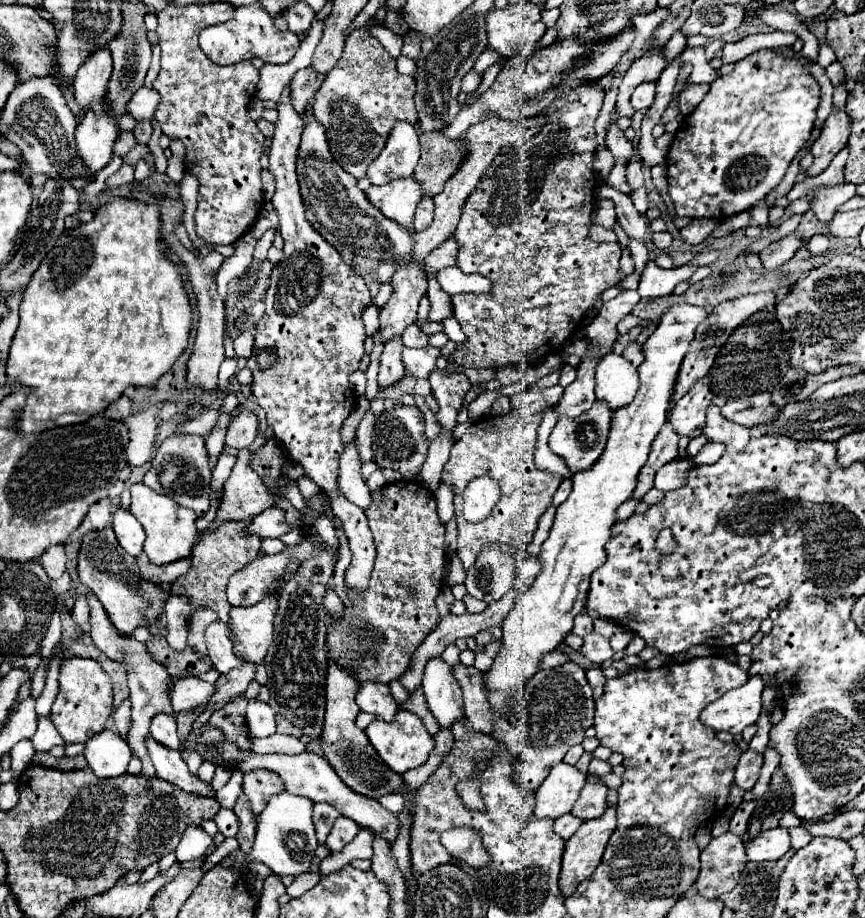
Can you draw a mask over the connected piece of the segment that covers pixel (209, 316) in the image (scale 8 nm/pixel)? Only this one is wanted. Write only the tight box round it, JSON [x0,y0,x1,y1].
[167,242,225,392]

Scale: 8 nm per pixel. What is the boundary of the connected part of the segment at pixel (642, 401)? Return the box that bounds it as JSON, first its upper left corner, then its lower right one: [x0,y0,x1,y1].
[483,304,707,716]

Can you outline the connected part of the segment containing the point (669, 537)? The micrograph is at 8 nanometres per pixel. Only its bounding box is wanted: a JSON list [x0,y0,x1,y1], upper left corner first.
[657,530,675,552]

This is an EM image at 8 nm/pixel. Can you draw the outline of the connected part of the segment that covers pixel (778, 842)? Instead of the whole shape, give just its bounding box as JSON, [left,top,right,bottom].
[747,826,791,862]

